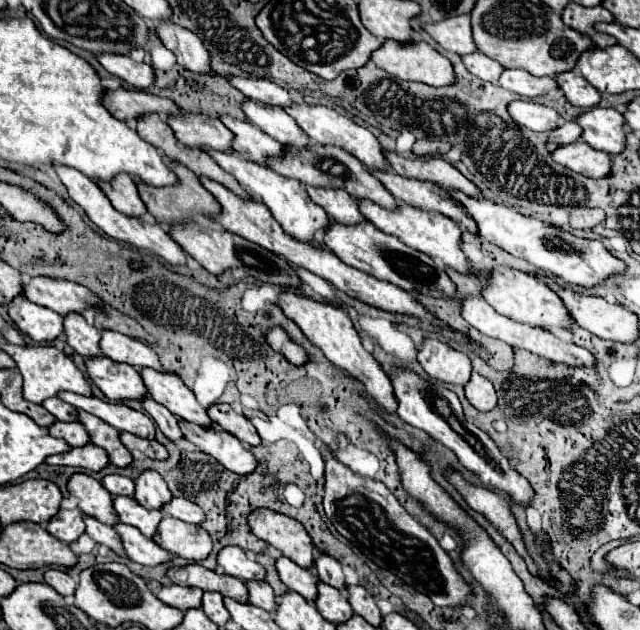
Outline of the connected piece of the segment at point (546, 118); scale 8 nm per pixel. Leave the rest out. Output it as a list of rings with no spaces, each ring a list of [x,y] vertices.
[[[531,100],[511,102],[509,114],[517,124],[521,124],[529,130],[535,130],[535,132],[551,132],[553,128],[559,126],[557,124],[557,120],[559,120],[557,110],[537,104],[537,102],[531,102]]]

